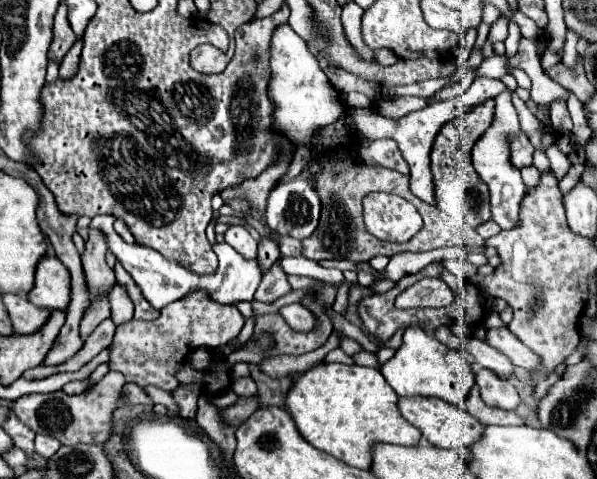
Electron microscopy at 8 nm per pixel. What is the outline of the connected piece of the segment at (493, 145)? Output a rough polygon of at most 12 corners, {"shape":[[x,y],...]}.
{"shape":[[510,90],[496,96],[474,168],[490,188],[492,220],[520,224],[526,186],[510,164],[508,132],[520,130]]}

